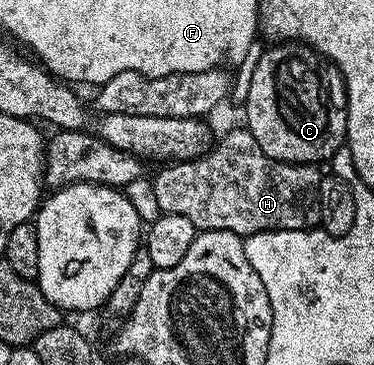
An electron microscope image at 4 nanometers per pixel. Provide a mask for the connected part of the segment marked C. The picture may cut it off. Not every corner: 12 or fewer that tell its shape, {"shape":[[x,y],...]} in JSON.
{"shape":[[303,43],[256,58],[242,112],[258,147],[331,162],[348,136],[340,70]]}

